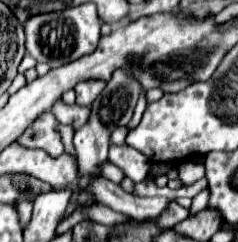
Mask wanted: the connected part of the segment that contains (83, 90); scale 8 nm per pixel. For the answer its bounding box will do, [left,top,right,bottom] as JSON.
[76,80,106,106]

